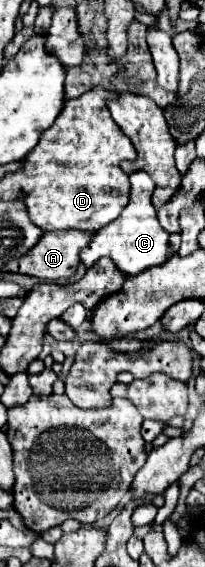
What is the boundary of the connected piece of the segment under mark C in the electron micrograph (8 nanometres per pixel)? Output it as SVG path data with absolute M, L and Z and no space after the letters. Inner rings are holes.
M135 171L131 177L131 197L129 205L121 215L105 225L101 231L95 233L91 243L81 251L81 261L85 267L93 267L101 257L113 259L117 269L125 275L137 275L137 271L143 271L149 265L165 263L171 255L171 243L169 243L169 233L159 225L157 211L151 203L151 195L155 189L153 179L145 175L145 171Z

